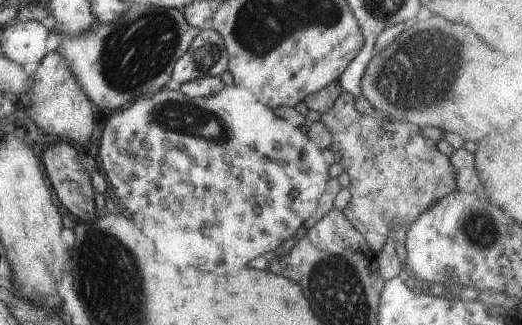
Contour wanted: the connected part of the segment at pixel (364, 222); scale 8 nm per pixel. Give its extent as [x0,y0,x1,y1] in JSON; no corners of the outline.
[320,91,457,255]

